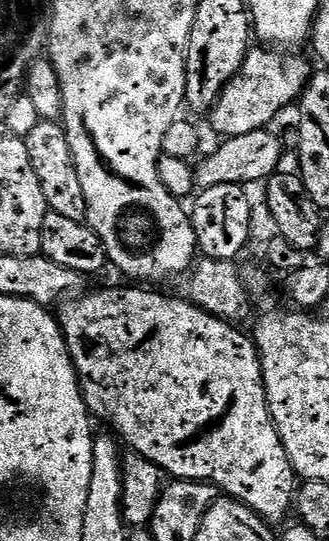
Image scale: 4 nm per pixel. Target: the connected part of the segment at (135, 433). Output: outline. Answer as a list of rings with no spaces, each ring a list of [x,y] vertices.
[[[143,286],[131,287],[135,288],[107,288],[104,290],[104,292],[94,292],[94,290],[91,290],[78,298],[68,299],[66,303],[64,303],[62,307],[58,309],[58,311],[60,310],[60,312],[57,312],[59,326],[63,329],[63,337],[67,340],[67,349],[71,355],[71,361],[75,363],[75,371],[79,374],[79,389],[83,392],[83,400],[85,403],[87,403],[88,413],[90,413],[90,415],[94,417],[96,421],[104,420],[105,423],[111,424],[112,429],[110,428],[110,431],[114,433],[114,435],[118,437],[118,439],[122,441],[126,447],[128,444],[129,447],[127,448],[130,449],[132,453],[139,453],[149,462],[161,468],[168,477],[174,478],[175,480],[194,480],[196,482],[206,482],[208,485],[214,486],[216,489],[219,487],[220,490],[223,491],[220,493],[226,494],[228,497],[230,497],[230,499],[240,500],[241,503],[246,506],[246,508],[252,508],[256,514],[263,517],[263,519],[268,522],[276,522],[275,520],[281,519],[282,516],[286,514],[287,507],[289,507],[290,504],[292,507],[293,497],[297,492],[297,477],[295,475],[295,471],[293,471],[291,468],[291,463],[287,457],[287,451],[281,442],[281,438],[277,434],[275,423],[271,417],[271,411],[267,405],[267,391],[263,385],[263,364],[259,361],[259,352],[255,349],[254,339],[252,339],[248,333],[246,336],[245,333],[238,332],[238,330],[235,329],[238,327],[236,327],[234,323],[225,321],[221,319],[220,316],[211,315],[211,313],[207,312],[204,308],[199,307],[198,304],[192,302],[190,299],[184,298],[184,300],[178,300],[178,298],[175,296],[162,296],[162,294],[159,292],[146,292],[146,290],[143,289],[146,287]]]

